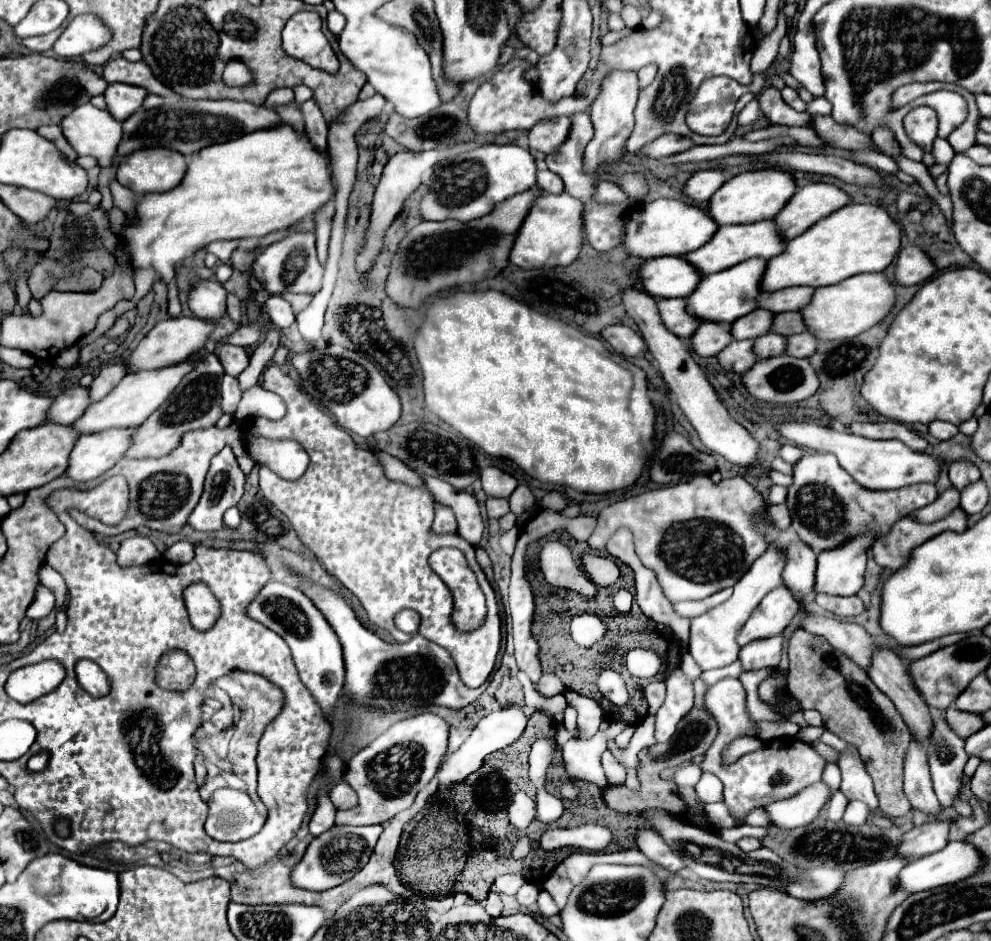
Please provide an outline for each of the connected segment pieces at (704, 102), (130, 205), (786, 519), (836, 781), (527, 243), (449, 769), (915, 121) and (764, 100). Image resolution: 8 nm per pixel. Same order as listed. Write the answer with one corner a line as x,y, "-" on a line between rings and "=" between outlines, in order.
754,73
750,85
741,85
729,77
710,77
710,79
706,79
698,87
694,99
688,103
686,125
698,135
722,135
732,121
734,107
736,107
736,101
740,99
740,95
744,95
744,93
758,95
762,91
764,83
766,83
766,73
=
116,179
110,181
110,191
112,191
112,197
114,197
114,207
118,207
118,209
122,209
126,213
134,211
136,195
132,191
128,191
126,187
122,187
=
770,505
768,515
774,519
776,529
788,529
790,527
790,513
786,505
=
828,763
826,765
824,775
822,775
822,781
832,789
832,793
838,791
838,787
840,787
840,771
838,771
838,767
834,763
=
566,191
560,195
540,195
532,205
520,233
514,241
510,263
520,269
550,269
550,267
566,267
570,265
584,241
584,203
=
508,707
508,709
494,711
494,713
486,715
486,717
474,727
472,735
462,743
462,747
460,747
458,751
454,751
454,753
448,753
448,755
442,759
440,769
438,769
438,791
462,783
470,773
474,773
476,769
482,767
482,761
484,761
486,755
490,755
492,751
504,749
506,745
510,745
512,741
516,741
516,739
524,733
526,721
528,721
528,717
524,715
524,711
522,711
520,707
=
916,107
916,109
912,109
906,115
906,119
904,119
904,129
908,131
910,139
914,139
920,147
924,147
926,155
924,155
922,163
926,167
934,165
930,149
932,149
932,141
936,139
936,131
938,131
936,111
930,109
930,107
=
768,87
760,93
758,97
760,101
760,109
764,111
766,119
770,121
770,125
798,125
798,127
812,127
812,119
814,115
798,113
792,107
788,107
780,95
780,91
776,87

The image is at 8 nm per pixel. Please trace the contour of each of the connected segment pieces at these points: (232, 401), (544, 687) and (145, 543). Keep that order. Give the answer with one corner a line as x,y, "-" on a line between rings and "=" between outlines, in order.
224,375
224,381
222,381
222,411
232,413
238,407
240,397
242,397
242,389
238,385
238,379
=
544,675
540,681
538,681
538,693
546,695
546,697
552,697
556,693
562,693
564,691
564,685
560,683
558,677
554,675
=
140,535
122,541
122,545
118,549
118,563
122,567
144,565
144,563
150,563
158,557
160,557
160,553
158,553
156,545
148,537
140,537

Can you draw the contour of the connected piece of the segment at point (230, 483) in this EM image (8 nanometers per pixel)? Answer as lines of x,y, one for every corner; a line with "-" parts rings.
226,445
218,455
214,455
212,459
212,465
210,465
210,471
206,475
206,485
204,485
204,493
200,497
200,503
196,505
196,509
190,513
188,517
188,525
196,531
220,531
220,529
226,529
226,525
222,523
222,515
226,509
234,507
242,493
244,493
244,473
240,471
238,467
238,461
236,461
236,455
232,453
232,447

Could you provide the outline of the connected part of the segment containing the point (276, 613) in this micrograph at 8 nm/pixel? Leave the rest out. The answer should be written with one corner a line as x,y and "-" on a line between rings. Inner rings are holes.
268,581
266,587
258,591
246,613
248,617
252,615
252,619
278,633
288,643
302,683
308,687
308,691
320,705
324,717
328,719
332,707
340,699
340,691
344,685
344,661
340,641
324,615
310,603
306,595
302,595
300,589
276,581

